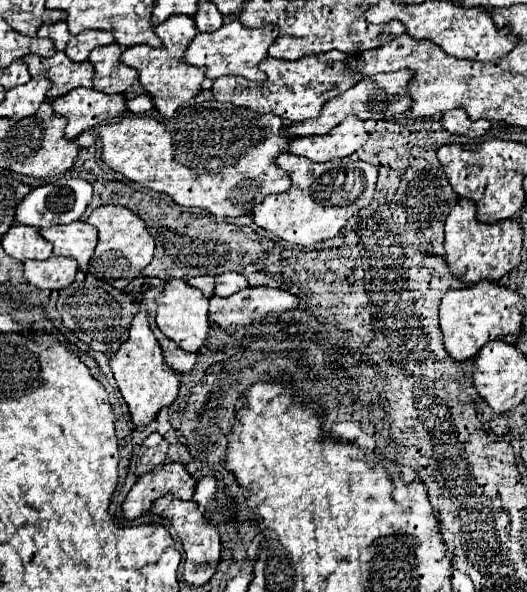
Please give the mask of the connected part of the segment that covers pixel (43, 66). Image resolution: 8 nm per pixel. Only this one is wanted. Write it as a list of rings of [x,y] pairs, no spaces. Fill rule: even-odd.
[[[56,52],[50,58],[38,58],[34,54],[28,54],[22,58],[22,62],[26,62],[32,78],[48,78],[58,88],[58,96],[64,96],[78,86],[92,88],[94,68],[90,66],[90,62],[74,64],[62,52]]]

